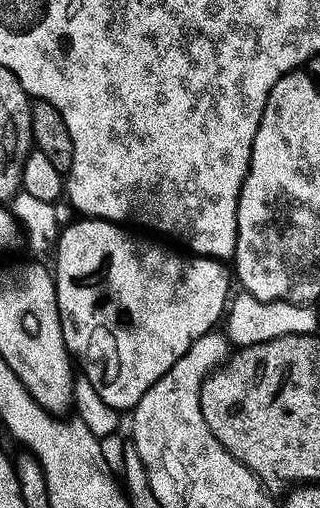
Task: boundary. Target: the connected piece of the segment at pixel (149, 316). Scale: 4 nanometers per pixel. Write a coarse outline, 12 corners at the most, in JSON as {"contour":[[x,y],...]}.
{"contour":[[103,218],[57,236],[63,340],[132,411],[231,270]]}

